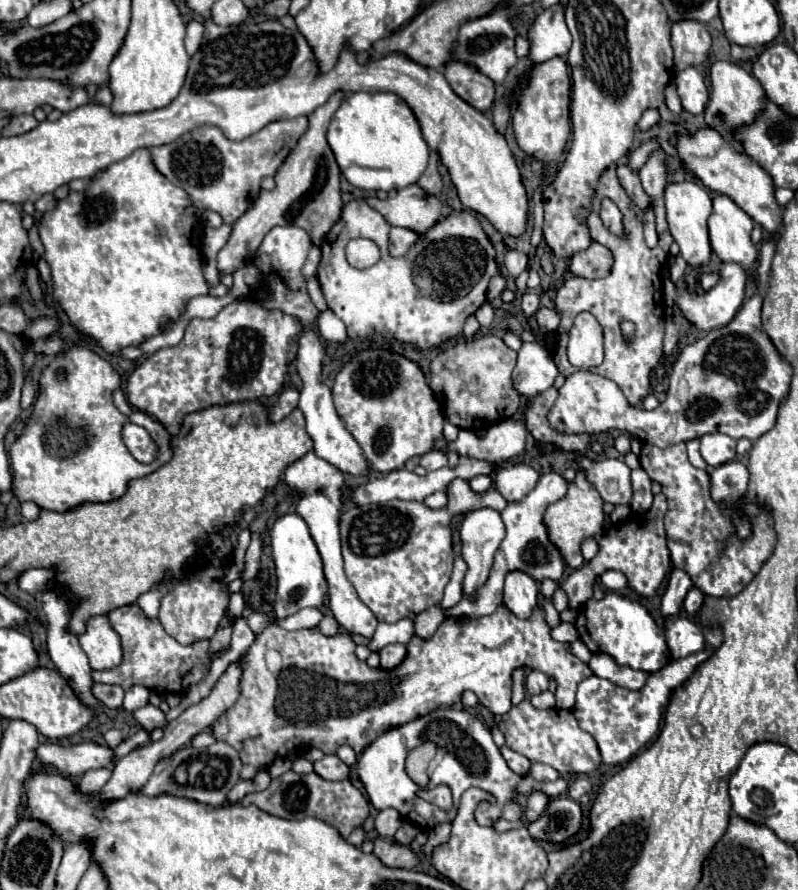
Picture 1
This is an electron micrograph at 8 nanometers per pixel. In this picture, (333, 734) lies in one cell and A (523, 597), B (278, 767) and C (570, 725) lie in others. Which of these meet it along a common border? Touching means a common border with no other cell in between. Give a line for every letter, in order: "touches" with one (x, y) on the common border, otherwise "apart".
A: touches (516, 614)
B: touches (275, 759)
C: touches (563, 708)

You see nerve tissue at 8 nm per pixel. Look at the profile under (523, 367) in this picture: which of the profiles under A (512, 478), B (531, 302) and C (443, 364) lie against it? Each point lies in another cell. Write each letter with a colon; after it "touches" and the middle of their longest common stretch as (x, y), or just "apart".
A: apart
B: apart
C: touches (512, 378)

